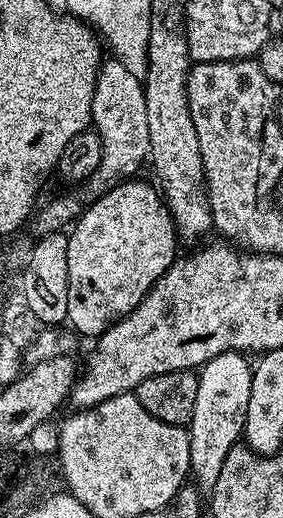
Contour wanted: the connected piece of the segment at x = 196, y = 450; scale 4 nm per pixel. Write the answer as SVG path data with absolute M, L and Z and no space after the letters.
M231 351L216 355L197 370L196 407L188 426L190 434L190 468L193 476L198 476L196 488L208 495L216 487L220 467L228 459L228 451L243 440L248 415L248 399L252 395L251 362L246 362L241 352Z

